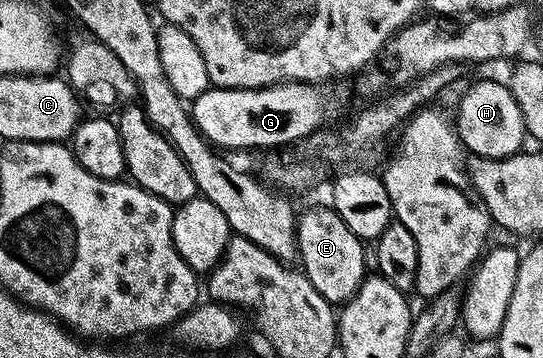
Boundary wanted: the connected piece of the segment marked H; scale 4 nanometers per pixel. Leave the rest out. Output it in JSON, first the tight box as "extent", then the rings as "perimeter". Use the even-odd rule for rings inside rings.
{"extent":[456,81,527,160],"perimeter":[[[488,81],[474,84],[463,98],[456,117],[461,143],[471,155],[487,160],[504,160],[517,155],[523,149],[527,131],[520,106],[509,86]]]}

